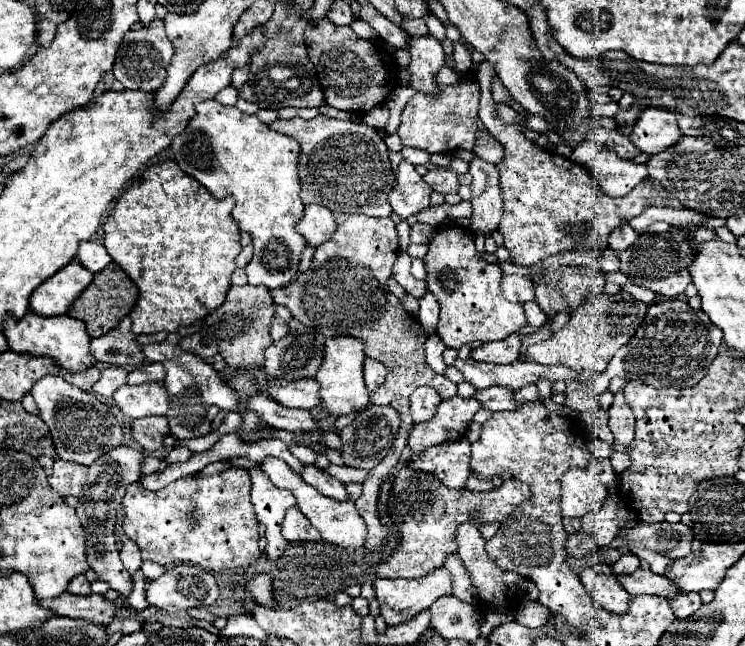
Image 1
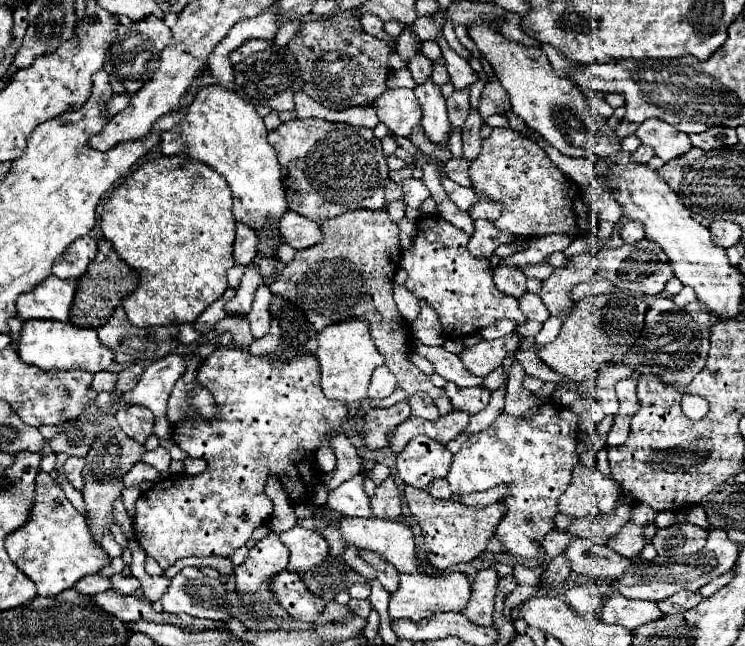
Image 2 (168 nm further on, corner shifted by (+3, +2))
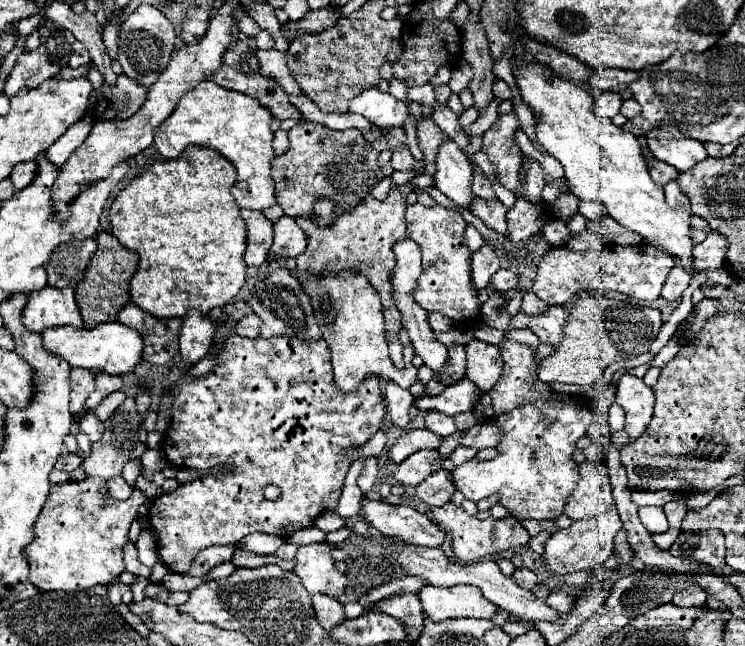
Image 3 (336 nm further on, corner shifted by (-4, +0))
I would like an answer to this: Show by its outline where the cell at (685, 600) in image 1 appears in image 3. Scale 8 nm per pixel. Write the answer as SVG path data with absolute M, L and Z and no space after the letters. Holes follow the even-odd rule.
M688 586L686 590L678 592L676 596L672 596L672 604L682 606L682 608L692 608L692 606L700 606L706 602L706 592L700 586Z

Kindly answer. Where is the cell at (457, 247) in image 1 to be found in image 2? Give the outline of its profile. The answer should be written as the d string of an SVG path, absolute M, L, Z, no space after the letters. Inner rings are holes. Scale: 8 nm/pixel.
M441 216L419 218L415 242L409 250L403 250L403 258L401 258L401 268L405 268L407 274L409 274L405 286L417 298L427 300L435 308L435 312L439 316L439 322L441 322L441 326L443 326L443 330L449 338L459 338L459 336L465 336L465 334L473 334L473 332L483 330L485 326L491 326L499 320L513 320L517 326L525 324L527 318L523 316L523 312L519 312L519 302L513 296L501 294L495 288L495 284L493 284L493 266L491 266L489 258L471 256L469 250L467 250L467 242L469 242L469 234L455 228L453 224L449 224Z

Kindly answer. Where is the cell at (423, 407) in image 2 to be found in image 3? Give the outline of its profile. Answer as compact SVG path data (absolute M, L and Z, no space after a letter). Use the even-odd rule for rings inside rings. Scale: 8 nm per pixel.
M436 410L426 412L426 428L432 430L434 434L438 434L440 438L446 438L446 436L458 432L458 428L454 424L454 418L446 416L446 414L440 414Z

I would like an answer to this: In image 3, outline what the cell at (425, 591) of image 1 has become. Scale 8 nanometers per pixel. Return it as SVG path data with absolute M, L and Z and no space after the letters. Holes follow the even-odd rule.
M426 586L420 590L420 602L424 614L434 622L446 618L494 618L500 610L488 602L476 586L452 586L434 588Z

